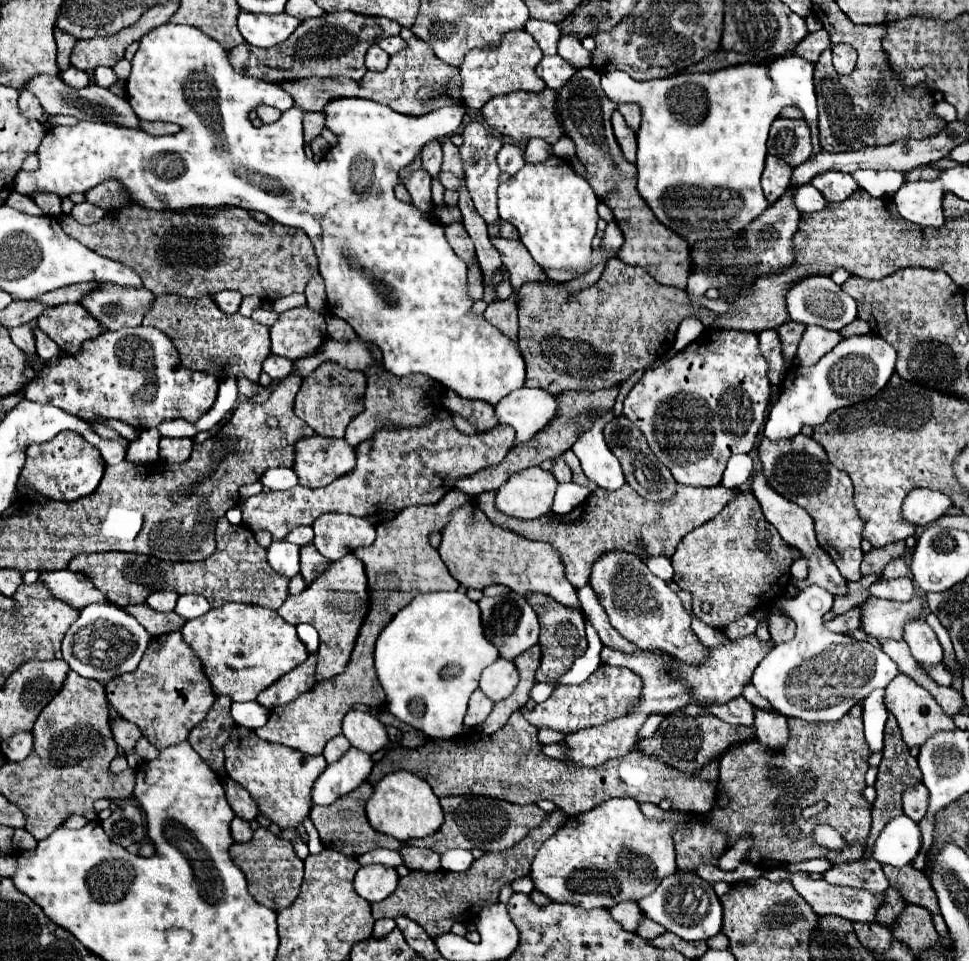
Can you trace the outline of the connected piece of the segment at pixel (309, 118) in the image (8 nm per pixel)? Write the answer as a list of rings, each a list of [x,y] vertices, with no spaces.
[[[305,113],[303,117],[303,127],[305,127],[305,145],[309,147],[311,141],[321,133],[325,127],[325,117],[323,113]]]

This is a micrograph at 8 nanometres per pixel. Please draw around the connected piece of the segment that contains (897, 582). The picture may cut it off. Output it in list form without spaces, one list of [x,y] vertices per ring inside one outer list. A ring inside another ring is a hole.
[[[899,577],[899,579],[889,579],[889,581],[877,581],[869,587],[869,593],[881,599],[891,599],[891,601],[909,601],[913,597],[913,581],[909,577]]]

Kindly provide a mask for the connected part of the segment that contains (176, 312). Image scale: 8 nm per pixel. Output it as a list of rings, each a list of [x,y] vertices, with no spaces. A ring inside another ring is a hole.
[[[159,295],[149,315],[143,319],[143,325],[157,327],[165,335],[169,335],[169,339],[173,341],[173,345],[181,355],[181,363],[187,369],[193,371],[207,369],[209,373],[219,375],[219,379],[225,379],[227,375],[235,377],[245,375],[247,379],[257,383],[261,365],[271,353],[271,339],[267,325],[255,323],[253,319],[243,317],[239,313],[229,317],[219,311],[219,307],[211,297],[187,299],[181,295]],[[191,339],[193,343],[189,345]]]

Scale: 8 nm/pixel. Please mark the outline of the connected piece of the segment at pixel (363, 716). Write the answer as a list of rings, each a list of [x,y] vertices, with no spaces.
[[[349,711],[343,719],[343,735],[349,743],[369,755],[377,753],[389,743],[385,725],[365,711]]]

